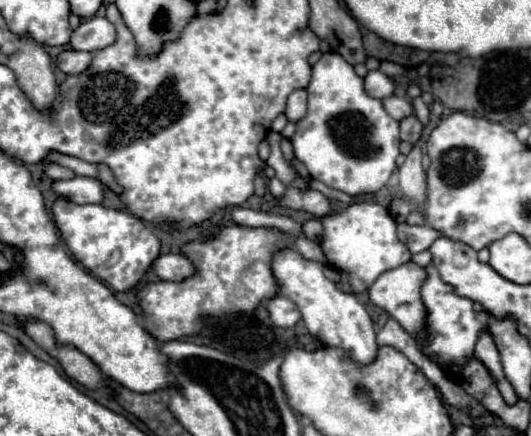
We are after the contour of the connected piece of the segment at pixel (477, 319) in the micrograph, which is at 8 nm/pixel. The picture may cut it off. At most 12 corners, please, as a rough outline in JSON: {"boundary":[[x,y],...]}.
{"boundary":[[434,263],[426,267],[432,361],[462,365],[474,355],[486,313],[456,295]]}

